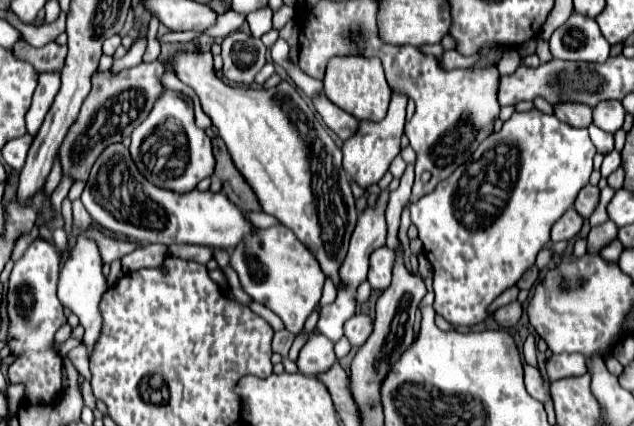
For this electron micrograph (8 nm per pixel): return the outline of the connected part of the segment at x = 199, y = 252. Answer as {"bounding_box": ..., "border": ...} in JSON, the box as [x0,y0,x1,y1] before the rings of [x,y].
{"bounding_box":[169,245,213,265],"border":[[[171,245],[169,255],[183,257],[183,259],[193,259],[193,261],[205,265],[207,261],[213,259],[213,249],[203,247],[203,245]]]}

